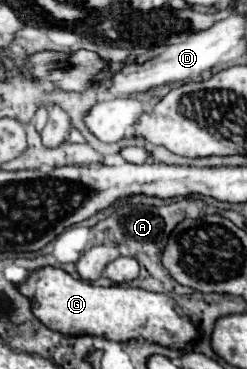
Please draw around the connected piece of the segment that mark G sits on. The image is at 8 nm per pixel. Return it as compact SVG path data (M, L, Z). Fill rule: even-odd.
M42 268L18 286L24 296L32 300L32 312L50 330L68 336L98 336L112 342L146 340L172 350L186 350L190 342L198 340L196 322L168 296L142 288L110 286L102 288L84 280L76 280L60 268Z

